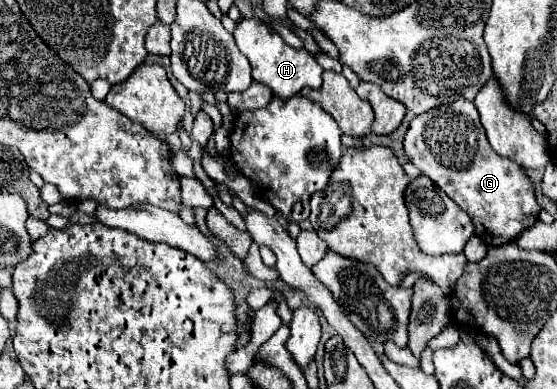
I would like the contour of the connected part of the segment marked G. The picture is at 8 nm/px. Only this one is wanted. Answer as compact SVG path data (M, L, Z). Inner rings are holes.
M458 98L456 102L414 116L404 138L404 150L410 162L420 168L424 176L434 180L470 214L478 238L488 246L512 242L538 220L540 204L536 202L534 182L526 176L524 168L492 150L472 102Z

